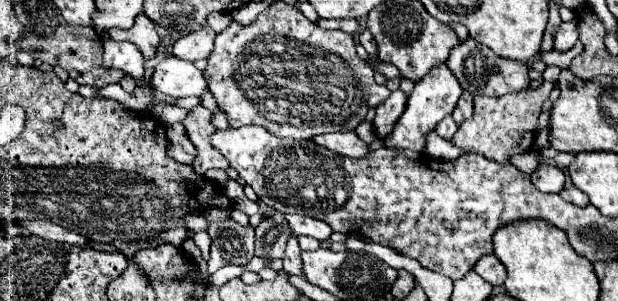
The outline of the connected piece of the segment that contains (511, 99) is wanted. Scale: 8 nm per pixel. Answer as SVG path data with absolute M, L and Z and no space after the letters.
M541 83L537 89L529 87L521 93L509 93L503 97L475 97L475 113L471 119L459 125L451 139L451 145L465 153L479 153L497 163L511 163L513 155L523 155L535 145L535 131L539 131L539 115L543 103L549 99L553 83Z

